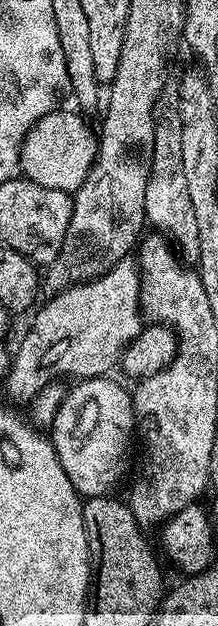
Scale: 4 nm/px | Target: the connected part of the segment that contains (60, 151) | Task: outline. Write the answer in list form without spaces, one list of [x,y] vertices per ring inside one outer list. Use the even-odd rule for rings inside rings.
[[[54,109],[46,111],[34,123],[21,142],[21,166],[24,178],[43,185],[43,189],[74,192],[83,185],[93,162],[97,160],[98,136],[85,124],[84,114]]]

